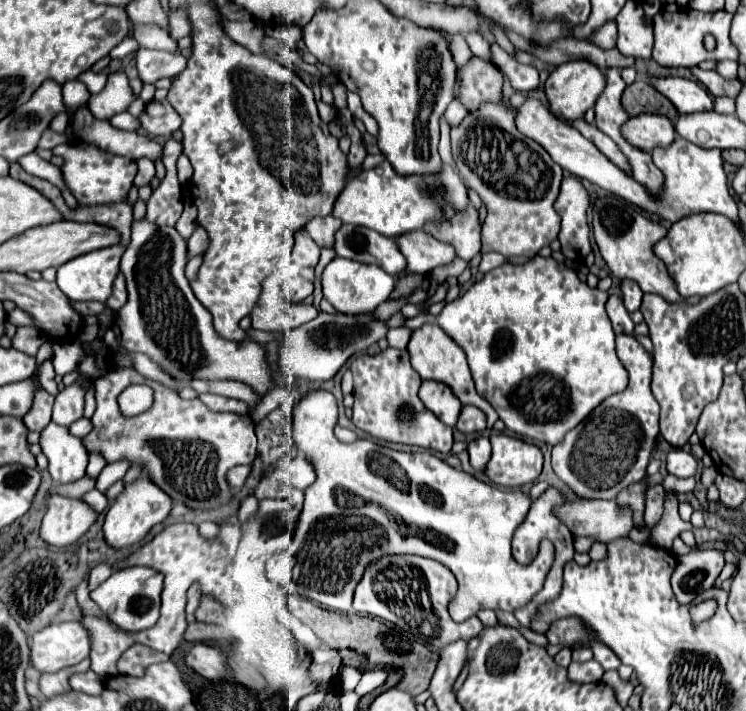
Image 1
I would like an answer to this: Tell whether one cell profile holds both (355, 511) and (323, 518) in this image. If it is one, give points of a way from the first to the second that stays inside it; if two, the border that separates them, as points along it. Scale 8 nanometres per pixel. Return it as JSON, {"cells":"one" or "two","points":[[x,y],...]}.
{"cells":"one","points":[[325,520]]}

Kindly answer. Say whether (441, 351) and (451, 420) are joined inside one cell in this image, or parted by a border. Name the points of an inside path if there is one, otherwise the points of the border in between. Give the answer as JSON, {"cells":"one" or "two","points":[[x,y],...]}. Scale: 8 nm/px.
{"cells":"two","points":[[422,381],[438,380],[439,382],[444,382],[447,386],[450,386],[455,396],[464,405]]}

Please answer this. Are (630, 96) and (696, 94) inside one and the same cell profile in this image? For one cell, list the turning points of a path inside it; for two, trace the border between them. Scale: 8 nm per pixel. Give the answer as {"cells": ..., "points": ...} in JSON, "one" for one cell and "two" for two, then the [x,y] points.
{"cells":"two","points":[[648,79],[663,96],[666,96],[675,105],[678,114]]}

